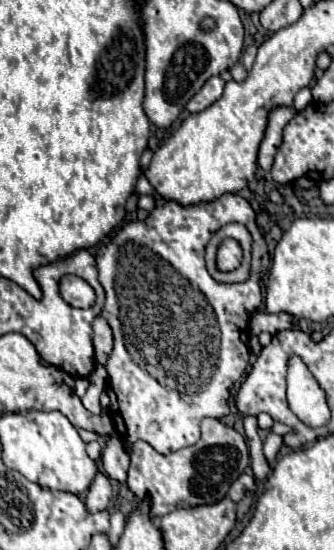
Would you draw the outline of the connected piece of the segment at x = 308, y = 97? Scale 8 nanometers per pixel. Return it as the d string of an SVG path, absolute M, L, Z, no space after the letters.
M315 79L310 83L309 88L303 88L294 96L293 107L299 112L313 101L310 88L314 85Z

